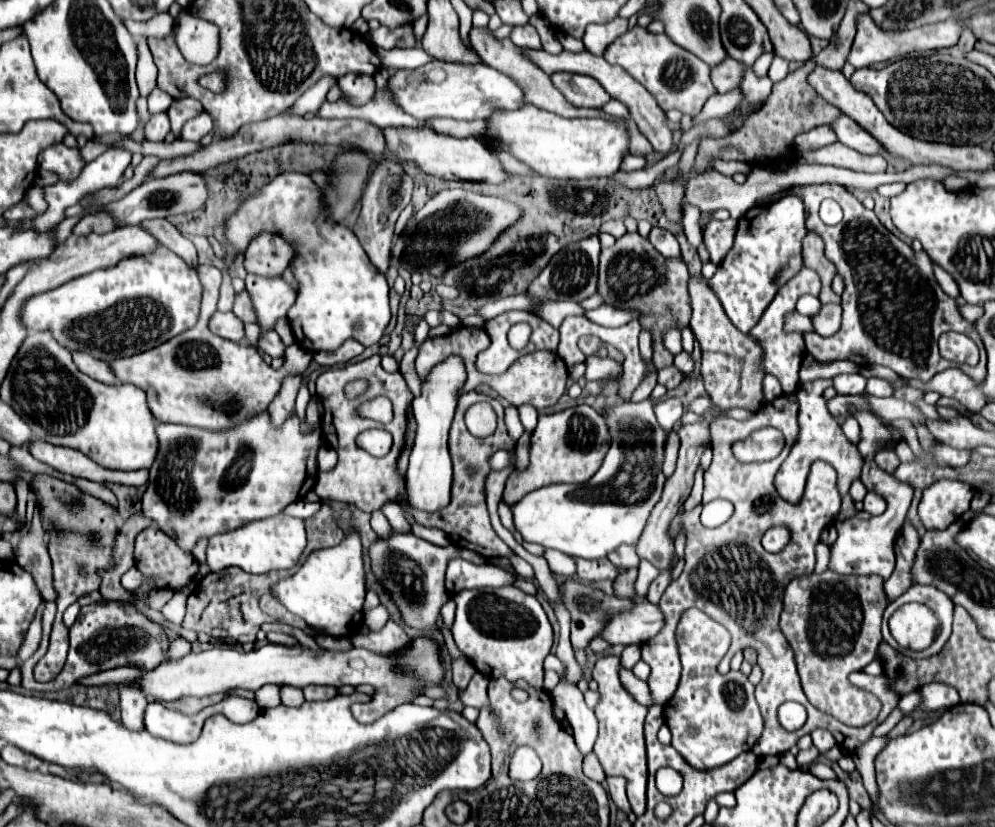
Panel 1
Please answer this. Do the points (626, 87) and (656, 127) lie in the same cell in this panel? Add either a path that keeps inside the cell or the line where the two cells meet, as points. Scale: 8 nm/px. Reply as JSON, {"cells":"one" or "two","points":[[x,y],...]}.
{"cells":"one","points":[[642,106]]}

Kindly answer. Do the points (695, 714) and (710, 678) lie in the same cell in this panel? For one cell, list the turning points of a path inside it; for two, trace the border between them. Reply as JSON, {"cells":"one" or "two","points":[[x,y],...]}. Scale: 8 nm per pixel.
{"cells":"one","points":[[712,705]]}

